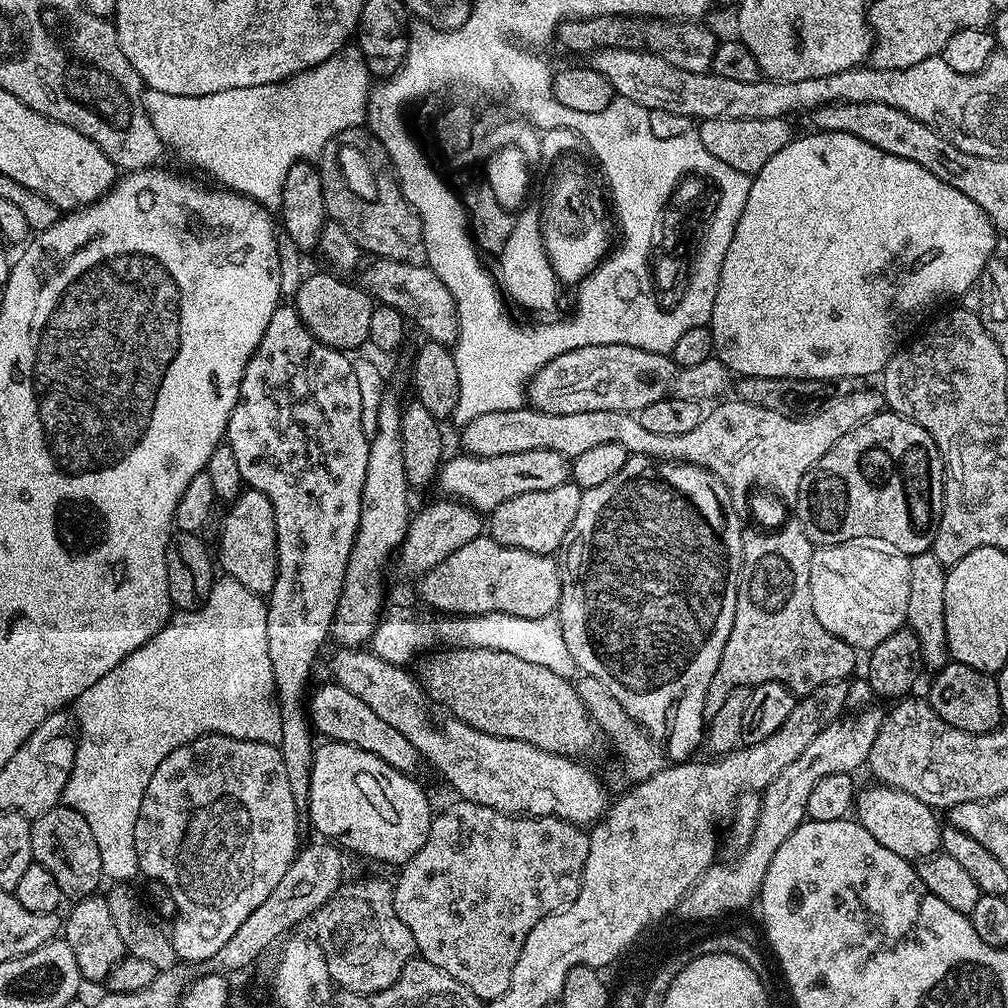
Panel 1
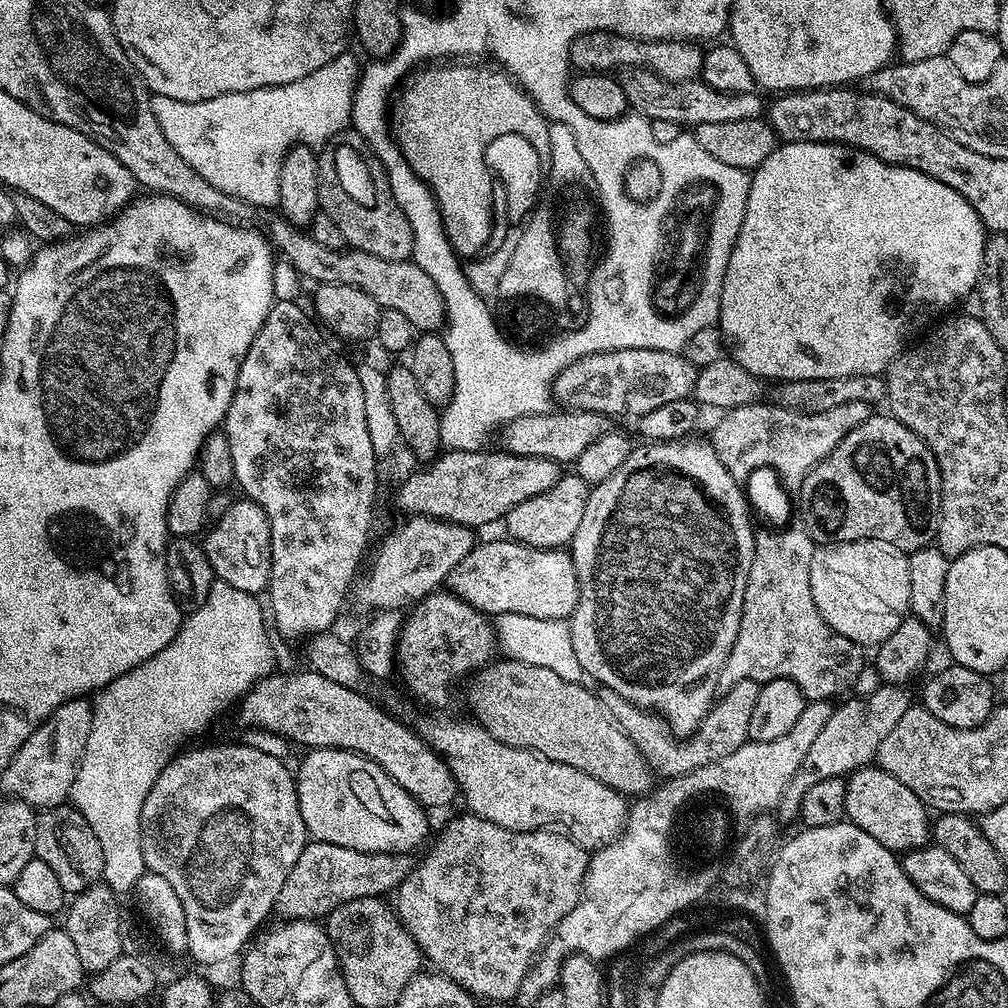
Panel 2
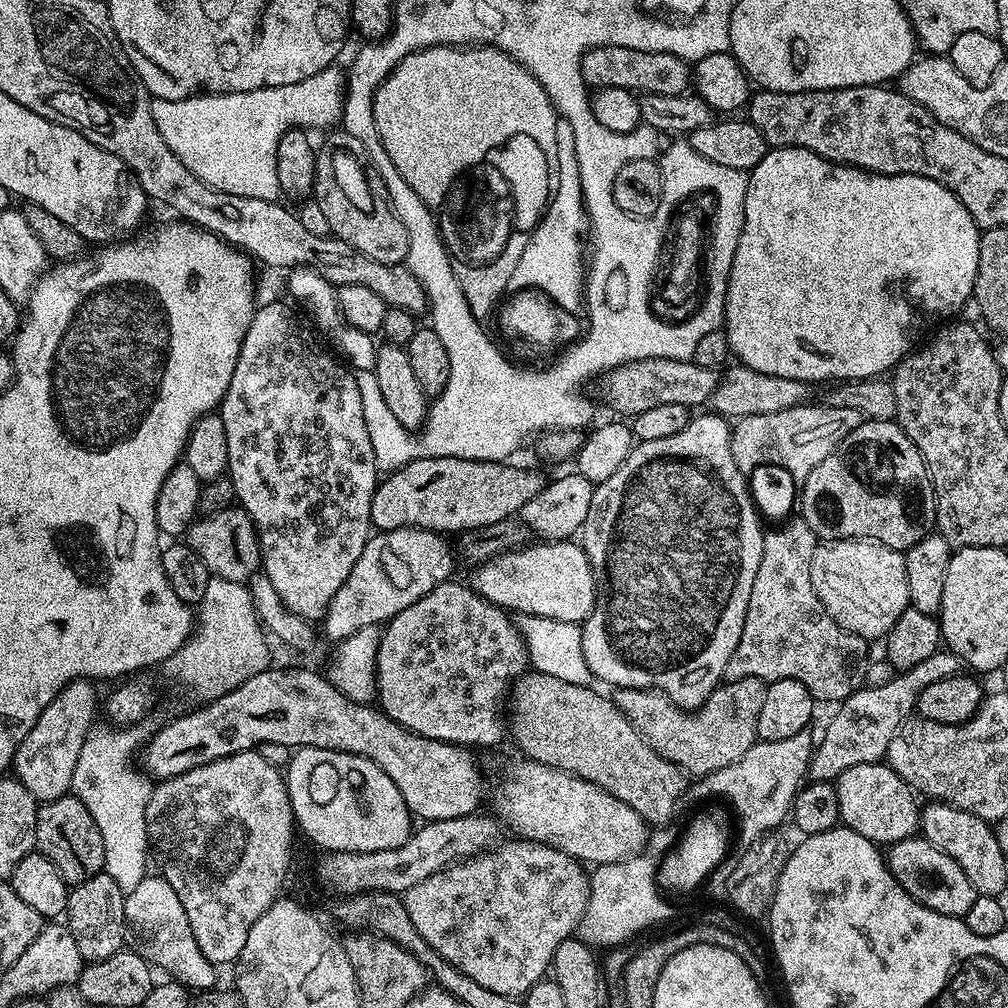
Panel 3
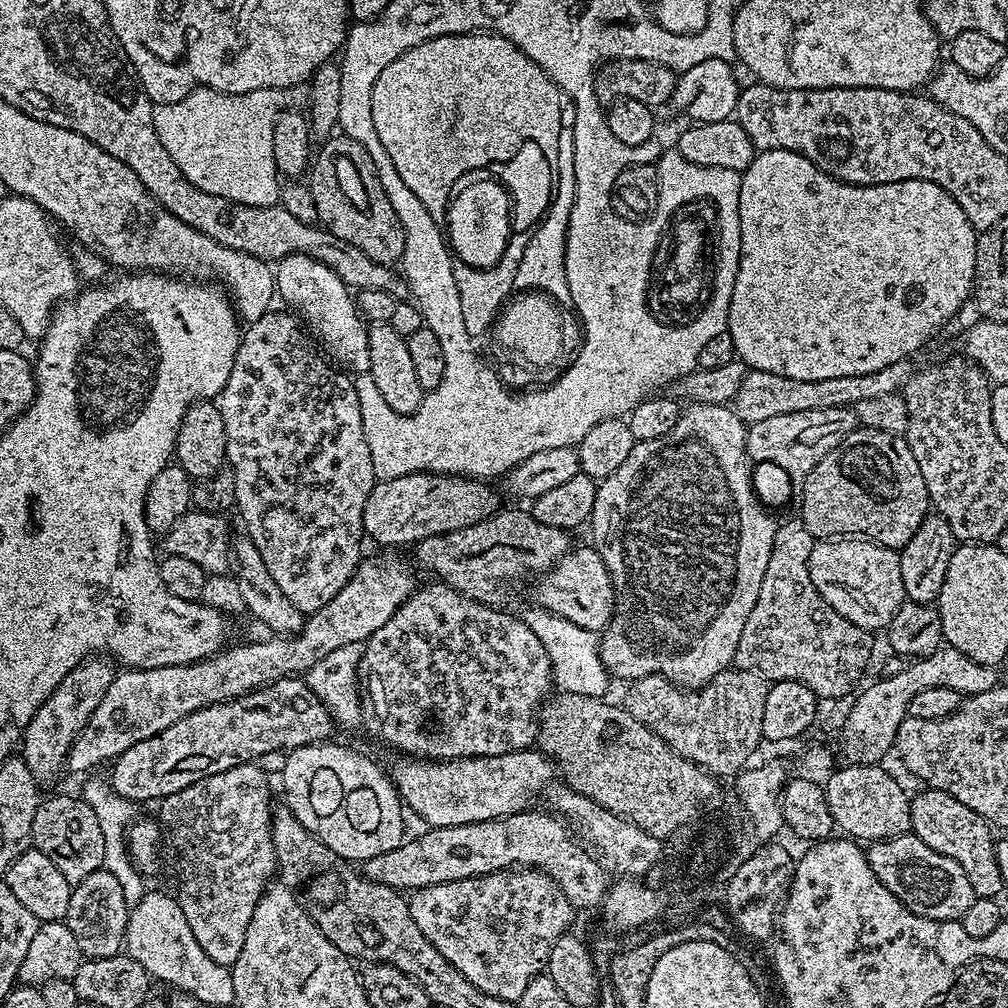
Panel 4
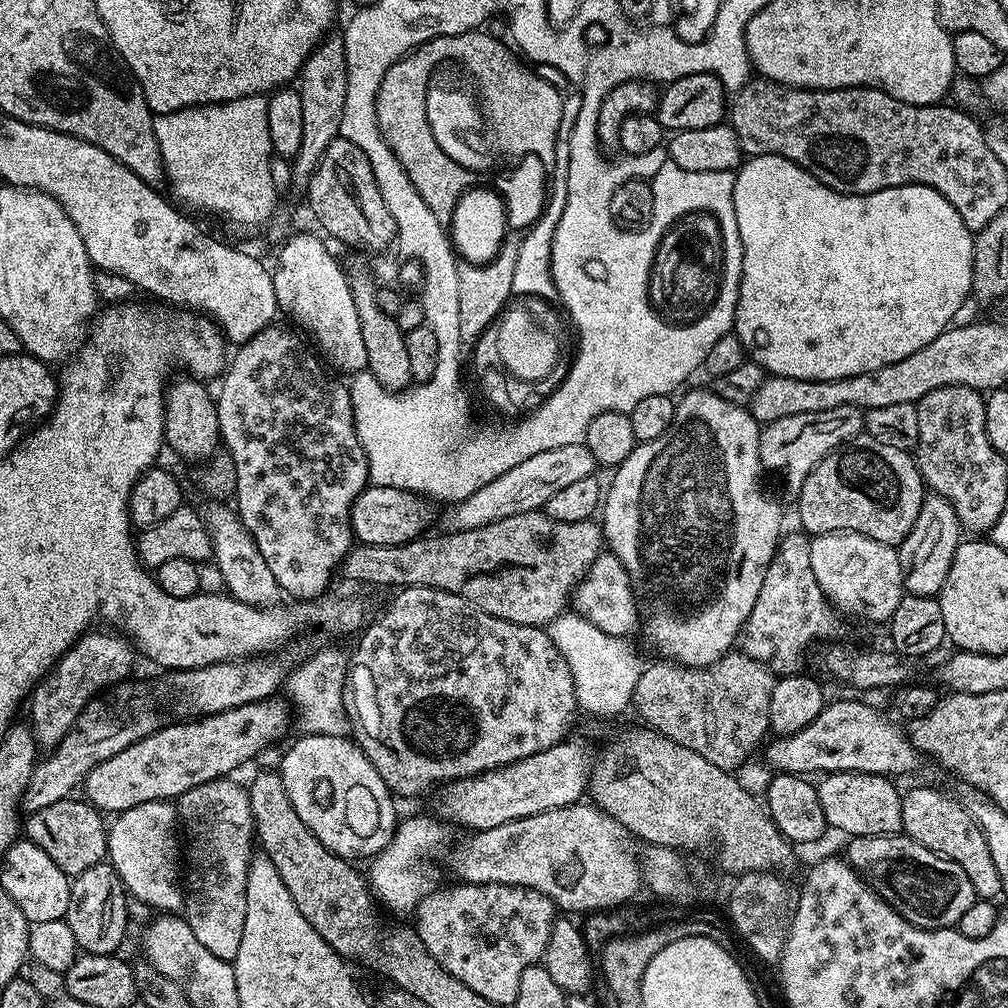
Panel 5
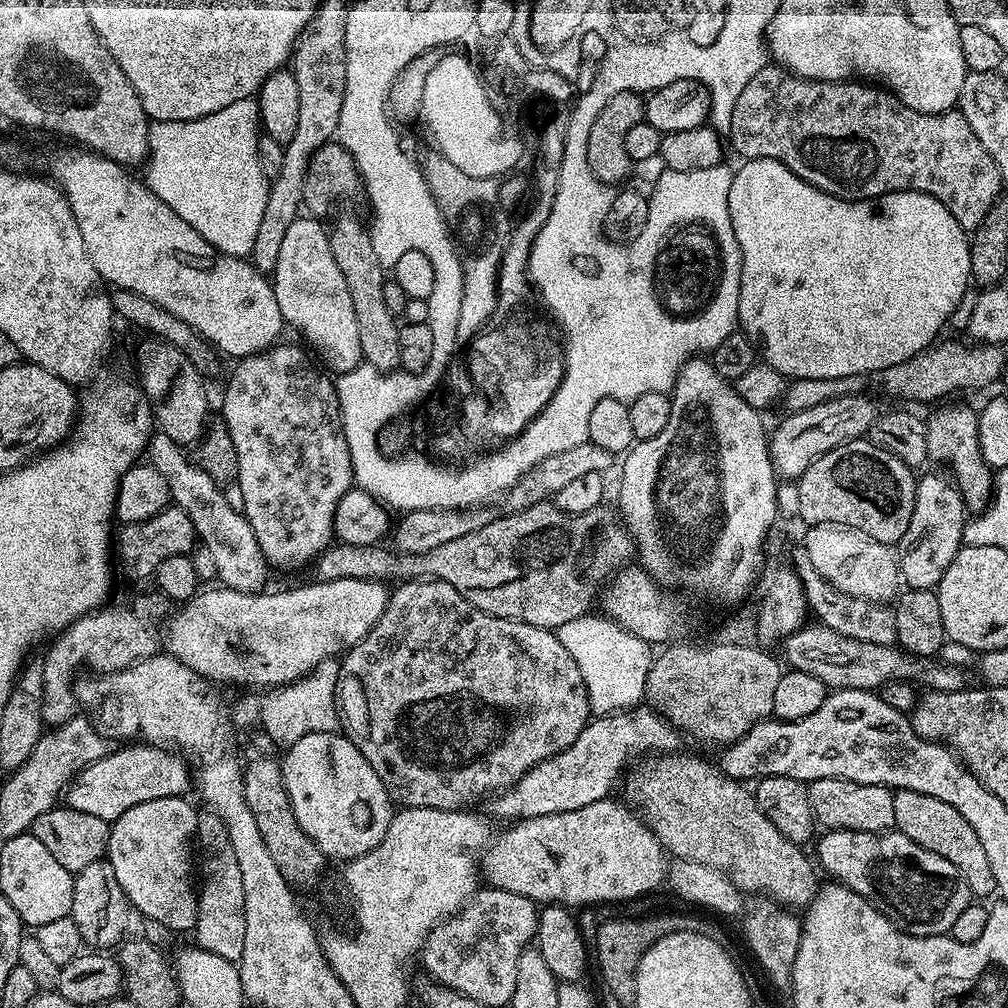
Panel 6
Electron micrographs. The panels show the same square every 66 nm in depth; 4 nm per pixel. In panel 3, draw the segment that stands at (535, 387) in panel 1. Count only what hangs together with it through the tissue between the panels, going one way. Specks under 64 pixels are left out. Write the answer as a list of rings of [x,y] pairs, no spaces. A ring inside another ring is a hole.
[[[646,358],[632,360],[610,372],[603,373],[604,400],[616,412],[625,412],[628,418],[651,410],[654,406],[686,406],[695,409],[695,404],[707,405],[712,399],[721,373],[715,368],[698,366],[690,360],[667,360]]]

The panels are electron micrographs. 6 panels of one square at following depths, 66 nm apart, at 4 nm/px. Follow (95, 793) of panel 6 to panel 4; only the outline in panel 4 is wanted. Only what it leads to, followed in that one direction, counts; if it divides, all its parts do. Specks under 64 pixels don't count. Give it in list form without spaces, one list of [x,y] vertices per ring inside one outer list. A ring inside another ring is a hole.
[[[287,676],[275,680],[265,688],[256,688],[253,692],[247,692],[233,700],[211,704],[202,710],[194,710],[194,714],[186,714],[186,718],[174,722],[174,726],[166,726],[166,730],[142,742],[134,742],[130,750],[126,750],[111,761],[110,783],[113,791],[127,800],[159,802],[165,796],[176,794],[178,790],[184,790],[186,786],[202,778],[213,776],[222,770],[230,770],[234,766],[259,761],[266,754],[270,754],[270,750],[284,752],[307,744],[327,741],[331,737],[328,735],[331,734],[332,728],[334,729],[334,721],[328,708],[310,690],[307,679]]]

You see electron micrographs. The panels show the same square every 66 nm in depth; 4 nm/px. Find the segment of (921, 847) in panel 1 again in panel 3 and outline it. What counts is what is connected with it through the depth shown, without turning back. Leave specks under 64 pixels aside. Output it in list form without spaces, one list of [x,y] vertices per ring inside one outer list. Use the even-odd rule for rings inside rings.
[[[862,762],[862,766],[850,766],[850,770],[842,770],[842,774],[835,777],[834,783],[838,796],[840,824],[843,827],[862,834],[862,838],[870,838],[870,842],[877,846],[891,846],[917,835],[921,809],[921,805],[916,804],[917,793],[913,792],[911,786],[886,762]]]

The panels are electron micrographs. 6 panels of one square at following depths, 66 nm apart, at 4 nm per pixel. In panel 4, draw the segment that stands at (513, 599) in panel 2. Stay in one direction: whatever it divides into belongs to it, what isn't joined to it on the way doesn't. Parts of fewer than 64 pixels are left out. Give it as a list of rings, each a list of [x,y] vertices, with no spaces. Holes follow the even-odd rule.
[[[573,547],[536,582],[535,603],[548,612],[574,622],[574,626],[582,626],[586,630],[600,634],[612,620],[618,597],[612,588],[612,579],[606,570],[606,562],[602,562],[602,558],[593,547]]]

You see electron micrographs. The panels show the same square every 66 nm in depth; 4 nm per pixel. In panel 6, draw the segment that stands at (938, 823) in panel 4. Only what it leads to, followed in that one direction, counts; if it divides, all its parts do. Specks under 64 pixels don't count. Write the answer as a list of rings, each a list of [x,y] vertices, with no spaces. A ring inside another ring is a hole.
[[[901,788],[894,795],[894,822],[895,831],[910,838],[910,842],[938,854],[938,858],[946,858],[946,862],[950,862],[950,866],[962,874],[973,897],[991,897],[995,893],[994,874],[990,871],[990,862],[986,858],[982,841],[978,839],[978,834],[974,834],[970,822],[966,822],[966,818],[962,818],[954,806],[938,802],[938,798],[930,798],[930,794],[918,794],[914,790]]]

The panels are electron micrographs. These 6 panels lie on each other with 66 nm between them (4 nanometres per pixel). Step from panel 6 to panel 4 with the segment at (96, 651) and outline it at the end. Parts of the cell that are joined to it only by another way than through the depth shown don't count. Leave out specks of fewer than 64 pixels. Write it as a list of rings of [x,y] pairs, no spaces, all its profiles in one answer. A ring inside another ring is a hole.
[[[103,654],[89,656],[81,664],[74,666],[74,670],[70,670],[70,674],[62,678],[54,694],[50,694],[50,698],[46,698],[42,706],[38,706],[38,712],[34,714],[34,718],[30,718],[22,737],[22,757],[36,781],[52,780],[60,771],[65,771],[68,755],[78,734],[86,726],[90,714],[94,714],[94,706],[102,702],[117,671],[117,665],[109,657]]]

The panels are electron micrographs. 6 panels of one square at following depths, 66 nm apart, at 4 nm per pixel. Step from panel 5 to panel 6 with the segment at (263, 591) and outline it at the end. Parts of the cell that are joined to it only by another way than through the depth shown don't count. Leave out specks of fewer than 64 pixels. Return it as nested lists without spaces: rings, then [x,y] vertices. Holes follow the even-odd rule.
[[[163,434],[153,435],[146,449],[147,463],[153,464],[166,478],[166,486],[170,486],[171,503],[181,508],[194,522],[199,543],[207,547],[210,558],[214,558],[216,580],[223,587],[233,588],[239,592],[263,592],[270,573],[270,565],[262,554],[262,546],[258,546],[258,538],[254,538],[254,530],[250,530],[250,522],[243,512],[234,510],[230,502],[226,502],[224,488],[202,470],[195,459],[188,456],[183,447],[175,444]]]

